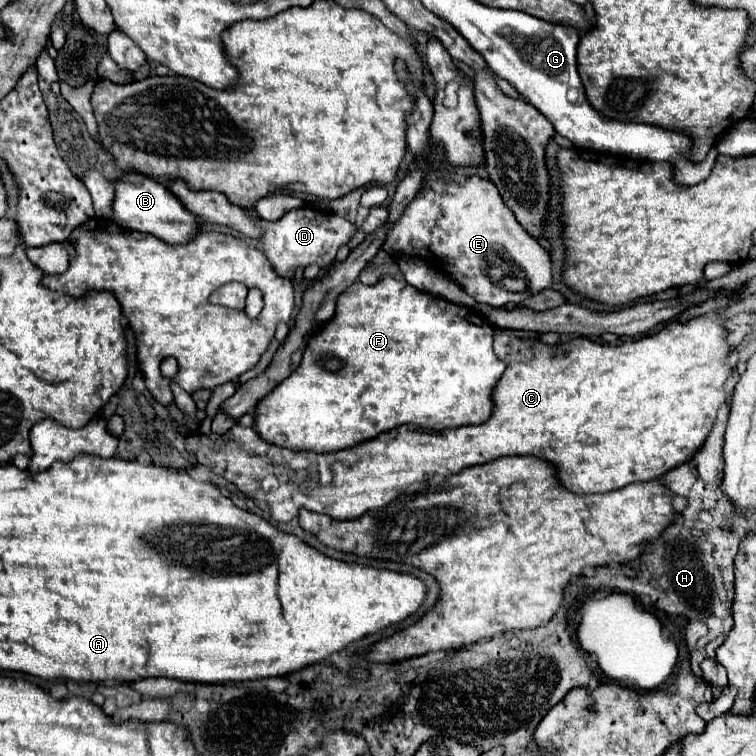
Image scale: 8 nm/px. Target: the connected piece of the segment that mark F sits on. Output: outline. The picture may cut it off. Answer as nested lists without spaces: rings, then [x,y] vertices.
[[[384,277],[376,285],[354,281],[338,297],[336,315],[310,337],[298,369],[260,401],[254,413],[256,431],[268,443],[294,451],[334,453],[406,423],[442,431],[488,421],[494,411],[494,385],[506,369],[492,349],[494,333],[494,327],[472,309],[418,291],[404,279]]]

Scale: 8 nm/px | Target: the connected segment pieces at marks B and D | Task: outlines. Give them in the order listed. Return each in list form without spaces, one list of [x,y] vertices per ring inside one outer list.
[[[126,173],[114,181],[112,221],[124,229],[144,231],[174,245],[190,241],[190,237],[198,231],[198,219],[194,219],[194,215],[190,215],[190,211],[186,211],[162,183],[140,173]]]
[[[310,207],[292,209],[278,221],[262,219],[256,213],[256,209],[244,209],[244,211],[254,221],[258,221],[258,225],[262,229],[258,247],[264,253],[264,257],[272,263],[276,275],[284,277],[284,279],[292,279],[296,269],[304,269],[312,263],[316,263],[318,267],[330,267],[338,249],[342,245],[348,245],[350,239],[354,237],[354,233],[358,231],[358,227],[354,223],[350,223],[346,217],[342,217],[338,213],[330,213],[330,211],[324,213],[320,209],[310,209]]]

